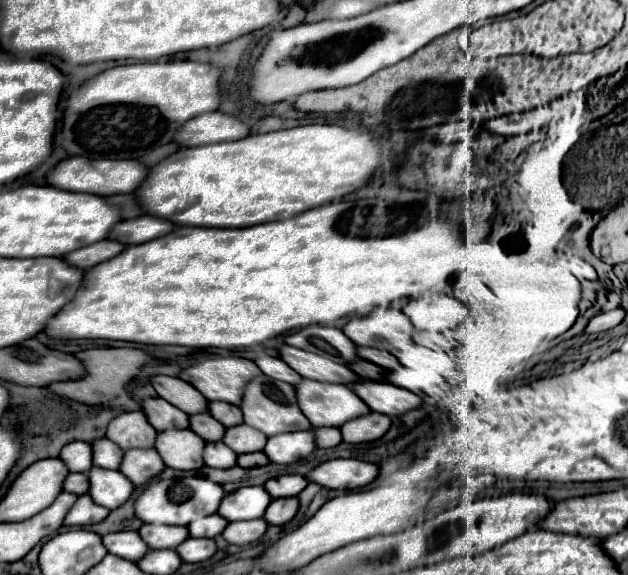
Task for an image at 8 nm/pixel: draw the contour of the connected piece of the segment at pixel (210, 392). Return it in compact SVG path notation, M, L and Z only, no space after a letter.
M209 357L179 373L179 379L193 385L207 401L241 403L245 383L261 375L257 365L241 357Z

